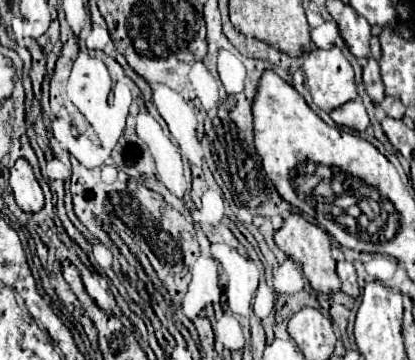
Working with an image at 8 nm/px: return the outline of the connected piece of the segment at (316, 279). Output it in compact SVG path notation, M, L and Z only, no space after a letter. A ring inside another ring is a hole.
M291 213L283 221L281 229L275 233L275 245L287 257L291 257L295 263L299 263L303 267L303 273L305 273L305 277L309 279L309 283L315 291L331 295L331 293L341 289L341 279L335 271L335 259L331 257L331 241L329 241L329 235L321 227L317 227L315 223L309 223L299 213Z

